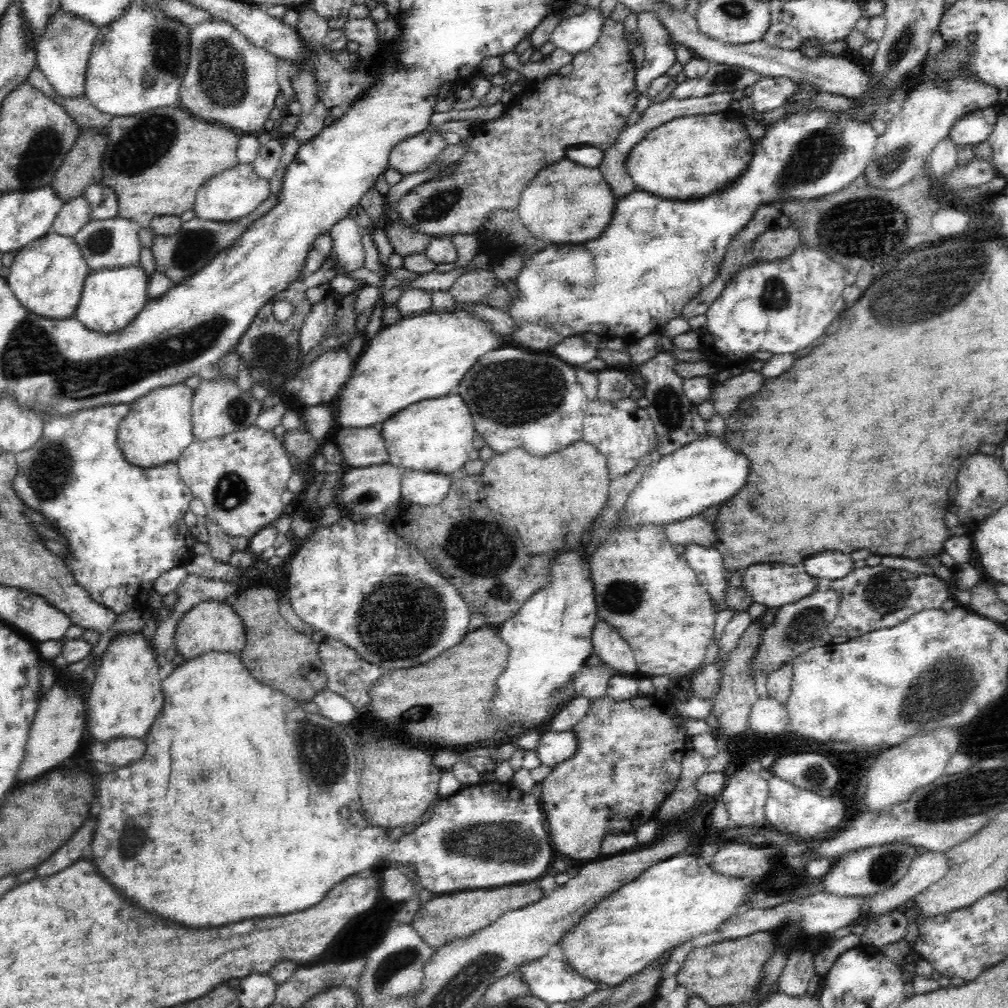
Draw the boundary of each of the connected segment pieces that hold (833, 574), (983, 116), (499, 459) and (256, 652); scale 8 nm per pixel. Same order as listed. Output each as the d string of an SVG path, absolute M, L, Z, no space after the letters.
M824 552L824 554L814 554L806 564L806 572L817 578L828 578L831 581L839 581L844 578L854 568L854 561L850 554L840 554L840 552Z
M996 108L978 109L960 117L949 134L952 142L960 148L964 145L977 145L985 141L996 122Z
M583 439L547 455L530 454L523 447L505 451L504 454L496 454L485 462L481 475L490 510L512 520L512 524L520 532L520 538L528 554L545 554L550 557L556 551L566 551L584 542L586 537L584 526L588 524L591 526L592 520L606 506L612 479L606 457L600 454L592 443L584 442Z
M258 585L245 588L232 601L232 609L240 615L245 626L245 647L240 652L242 662L258 682L280 690L300 703L312 702L316 692L326 689L327 674L324 672L324 663L319 655L319 644L314 643L307 634L299 633L290 626L279 611L279 604L280 592L270 587L259 587Z

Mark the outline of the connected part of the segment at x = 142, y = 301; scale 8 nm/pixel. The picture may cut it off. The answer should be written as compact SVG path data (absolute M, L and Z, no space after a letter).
M136 264L136 266L98 268L96 271L90 271L88 277L85 278L81 300L77 304L74 318L92 331L120 331L128 326L149 302L149 280L150 277L146 275L140 264Z

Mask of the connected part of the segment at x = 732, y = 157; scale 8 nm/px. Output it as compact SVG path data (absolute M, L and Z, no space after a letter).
M728 107L714 114L680 116L660 124L632 147L625 165L637 190L666 199L699 199L722 192L742 176L754 156L753 144L742 114Z

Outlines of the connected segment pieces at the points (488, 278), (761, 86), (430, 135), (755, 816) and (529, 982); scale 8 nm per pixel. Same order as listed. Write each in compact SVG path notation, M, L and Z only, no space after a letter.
M476 270L458 277L448 292L457 303L486 305L484 300L495 288L497 288L497 278L493 271Z
M763 76L753 86L750 95L753 109L758 112L768 112L786 103L786 99L796 97L802 92L802 86L797 86L797 81L786 77Z
M429 128L396 143L389 151L388 166L403 175L426 170L446 146L442 131Z
M738 770L728 778L719 795L726 805L731 826L765 826L768 787L766 780L746 770Z
M548 955L518 963L513 972L532 996L548 1003L580 1002L599 989L597 984L585 980L564 960L553 960Z

